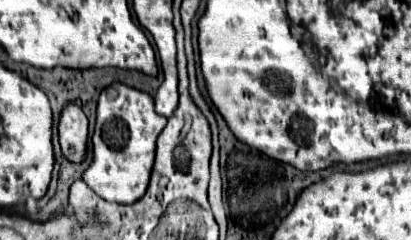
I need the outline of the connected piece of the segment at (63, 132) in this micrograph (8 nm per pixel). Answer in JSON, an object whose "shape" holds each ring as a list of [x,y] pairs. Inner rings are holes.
{"shape":[[[74,103],[66,105],[58,125],[62,155],[70,163],[82,163],[86,157],[86,139],[88,139],[88,119],[82,109]]]}

